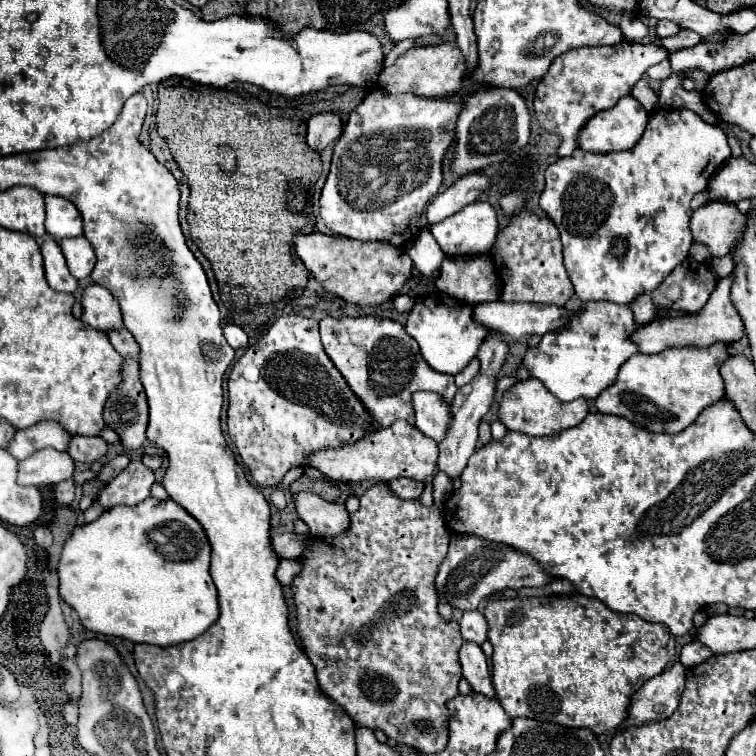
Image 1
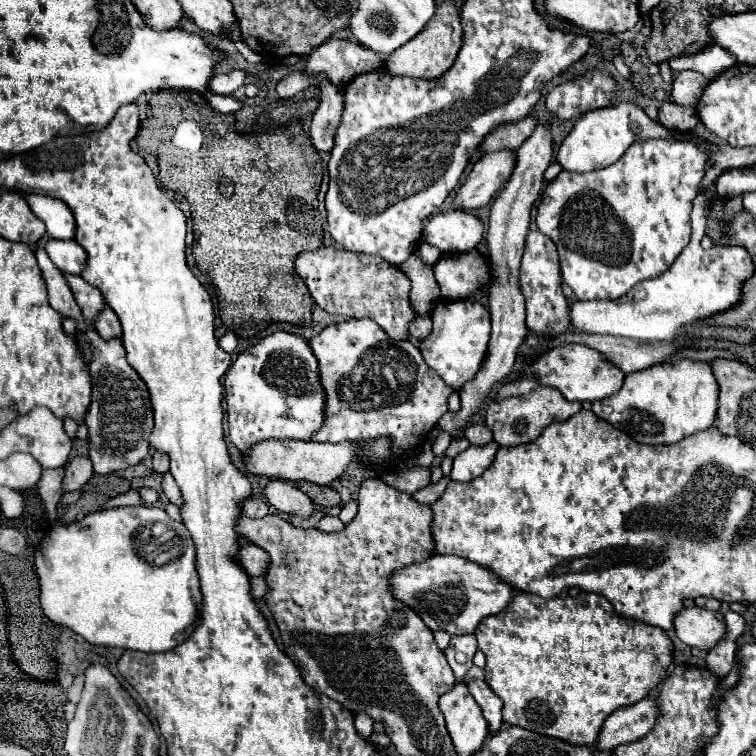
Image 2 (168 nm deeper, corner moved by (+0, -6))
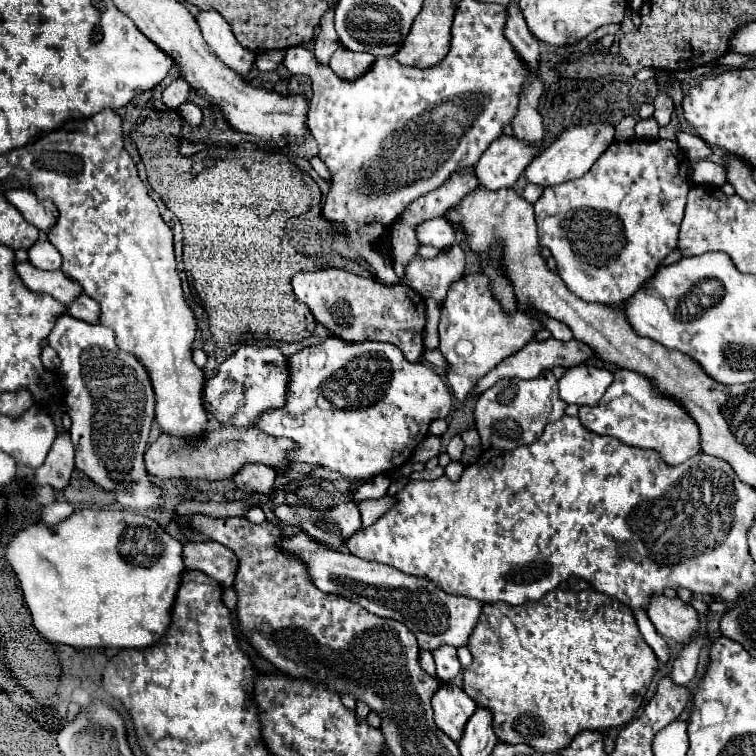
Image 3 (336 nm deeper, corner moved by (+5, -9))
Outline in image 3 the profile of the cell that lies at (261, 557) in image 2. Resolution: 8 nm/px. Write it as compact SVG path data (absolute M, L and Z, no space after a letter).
M207 541L207 543L185 543L183 561L187 569L203 571L205 575L219 581L223 587L231 587L237 573L237 557L229 553L227 547Z

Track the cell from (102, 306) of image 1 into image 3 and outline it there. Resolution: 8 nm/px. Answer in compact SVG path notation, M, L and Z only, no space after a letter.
M17 263L15 271L31 291L53 295L65 305L69 305L81 293L81 287L63 275L63 271L39 271L31 263Z

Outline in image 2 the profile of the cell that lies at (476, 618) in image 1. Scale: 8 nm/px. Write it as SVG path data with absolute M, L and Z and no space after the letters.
M474 634L452 636L450 646L444 650L446 660L448 660L448 664L450 664L458 682L462 682L466 672L474 666L472 658L474 658L476 650L478 650L478 646L476 646L476 636Z

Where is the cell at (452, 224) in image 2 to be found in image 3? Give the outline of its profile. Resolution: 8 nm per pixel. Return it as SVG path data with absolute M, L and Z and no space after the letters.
M443 217L427 219L417 227L417 241L421 245L431 245L431 247L437 247L437 249L445 249L445 247L453 245L455 229Z

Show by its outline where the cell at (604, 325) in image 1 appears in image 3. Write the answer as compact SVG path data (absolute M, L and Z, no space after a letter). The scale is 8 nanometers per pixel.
M595 365L571 367L559 379L559 397L567 405L595 407L611 383L613 383L613 373L603 367Z

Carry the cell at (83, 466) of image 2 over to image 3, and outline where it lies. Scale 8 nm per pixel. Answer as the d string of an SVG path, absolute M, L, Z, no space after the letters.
M67 431L57 433L45 463L35 471L35 485L51 485L53 489L65 489L75 469L73 443Z

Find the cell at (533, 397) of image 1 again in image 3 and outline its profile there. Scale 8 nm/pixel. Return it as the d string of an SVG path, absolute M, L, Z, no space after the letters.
M543 373L543 377L535 379L507 377L497 381L491 389L479 395L475 405L475 427L481 437L481 447L511 451L519 445L531 445L531 441L543 433L545 425L565 415L565 407L567 405L559 399L553 373Z

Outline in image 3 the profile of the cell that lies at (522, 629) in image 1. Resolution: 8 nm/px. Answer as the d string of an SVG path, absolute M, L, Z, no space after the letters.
M553 589L553 591L545 593L537 603L531 601L531 603L517 605L517 607L507 605L507 603L483 605L479 621L469 635L467 647L473 655L473 663L463 671L463 691L469 697L473 697L479 707L493 711L493 731L499 741L509 743L509 745L525 743L525 745L535 747L535 751L539 751L539 753L559 753L581 731L605 731L605 729L617 729L621 725L627 725L635 717L637 709L641 707L645 693L651 685L651 679L655 675L655 669L657 669L657 657L655 657L653 649L645 643L643 635L639 633L639 627L635 623L631 609L627 609L627 605L623 605L621 601L615 601L595 589L585 589L585 591L577 591L577 593Z

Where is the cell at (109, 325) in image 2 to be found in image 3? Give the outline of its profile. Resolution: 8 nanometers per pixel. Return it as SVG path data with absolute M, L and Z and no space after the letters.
M81 293L73 305L69 305L67 313L71 317L77 317L77 319L83 319L87 323L99 323L97 317L99 317L99 305L97 301L93 301L89 295Z

